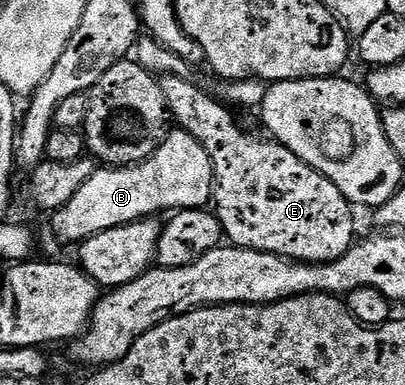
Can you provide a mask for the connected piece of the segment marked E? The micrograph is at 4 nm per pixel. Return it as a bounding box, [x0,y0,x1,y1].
[159,77,357,265]

